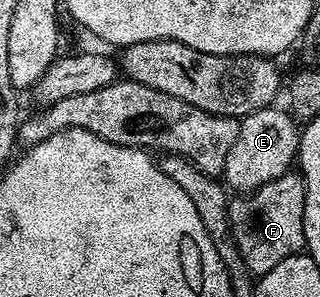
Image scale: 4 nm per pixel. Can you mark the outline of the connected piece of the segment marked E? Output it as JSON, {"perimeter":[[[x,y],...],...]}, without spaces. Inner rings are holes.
{"perimeter":[[[275,109],[258,110],[241,119],[237,140],[233,140],[233,148],[229,148],[229,156],[222,172],[226,185],[232,191],[250,192],[261,188],[269,184],[269,180],[277,180],[296,165],[300,127],[286,109]]]}

